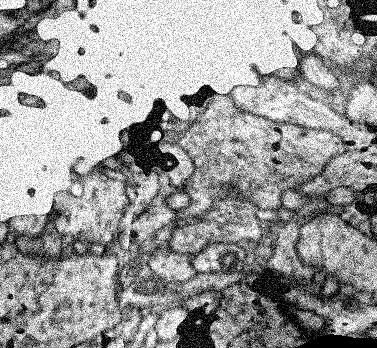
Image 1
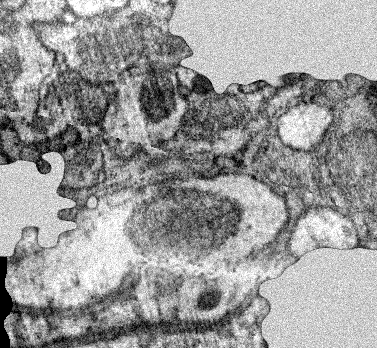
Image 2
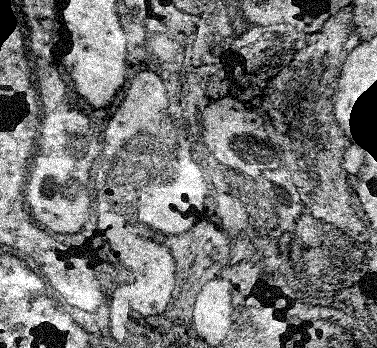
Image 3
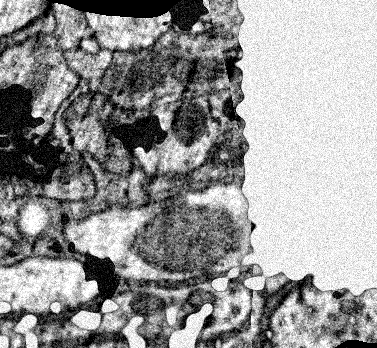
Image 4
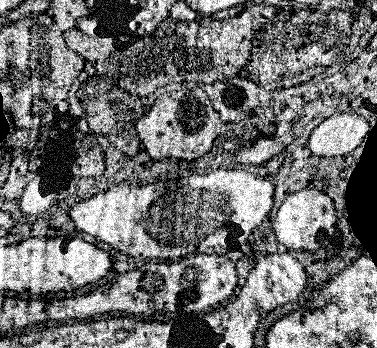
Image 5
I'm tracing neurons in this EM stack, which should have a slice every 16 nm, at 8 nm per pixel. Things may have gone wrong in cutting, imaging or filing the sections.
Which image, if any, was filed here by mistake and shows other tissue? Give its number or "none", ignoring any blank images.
1

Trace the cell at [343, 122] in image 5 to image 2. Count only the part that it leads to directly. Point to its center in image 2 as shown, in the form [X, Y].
[302, 126]

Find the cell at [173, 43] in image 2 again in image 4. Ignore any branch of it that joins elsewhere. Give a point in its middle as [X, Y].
[176, 65]

